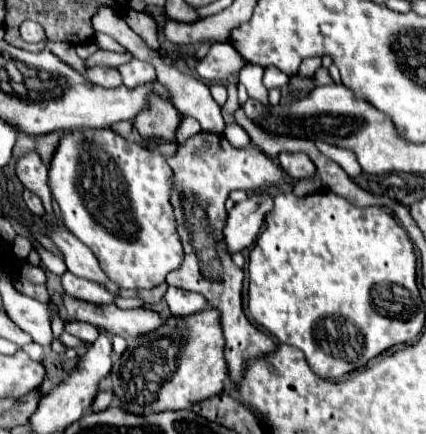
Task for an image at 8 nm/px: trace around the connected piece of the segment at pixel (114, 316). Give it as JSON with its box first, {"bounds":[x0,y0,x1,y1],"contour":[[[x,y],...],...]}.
{"bounds":[64,293,164,339],"contour":[[[64,293],[64,307],[70,317],[110,329],[112,335],[122,335],[124,339],[138,337],[142,335],[142,331],[158,329],[164,323],[158,313],[148,309],[118,309],[114,303],[96,305],[70,297],[66,293]]]}

